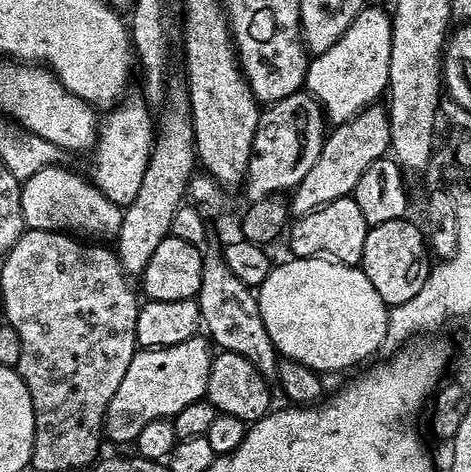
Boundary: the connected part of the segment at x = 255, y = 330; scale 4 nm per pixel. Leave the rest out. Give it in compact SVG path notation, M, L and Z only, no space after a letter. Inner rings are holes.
M223 252L204 253L198 300L200 319L211 344L219 347L223 352L242 355L244 359L250 359L250 363L254 363L254 367L265 381L275 382L281 362L281 358L276 357L277 342L266 331L266 323L262 323L257 294L249 285L242 283L242 279L237 279L234 271L230 271L230 267L226 267Z

